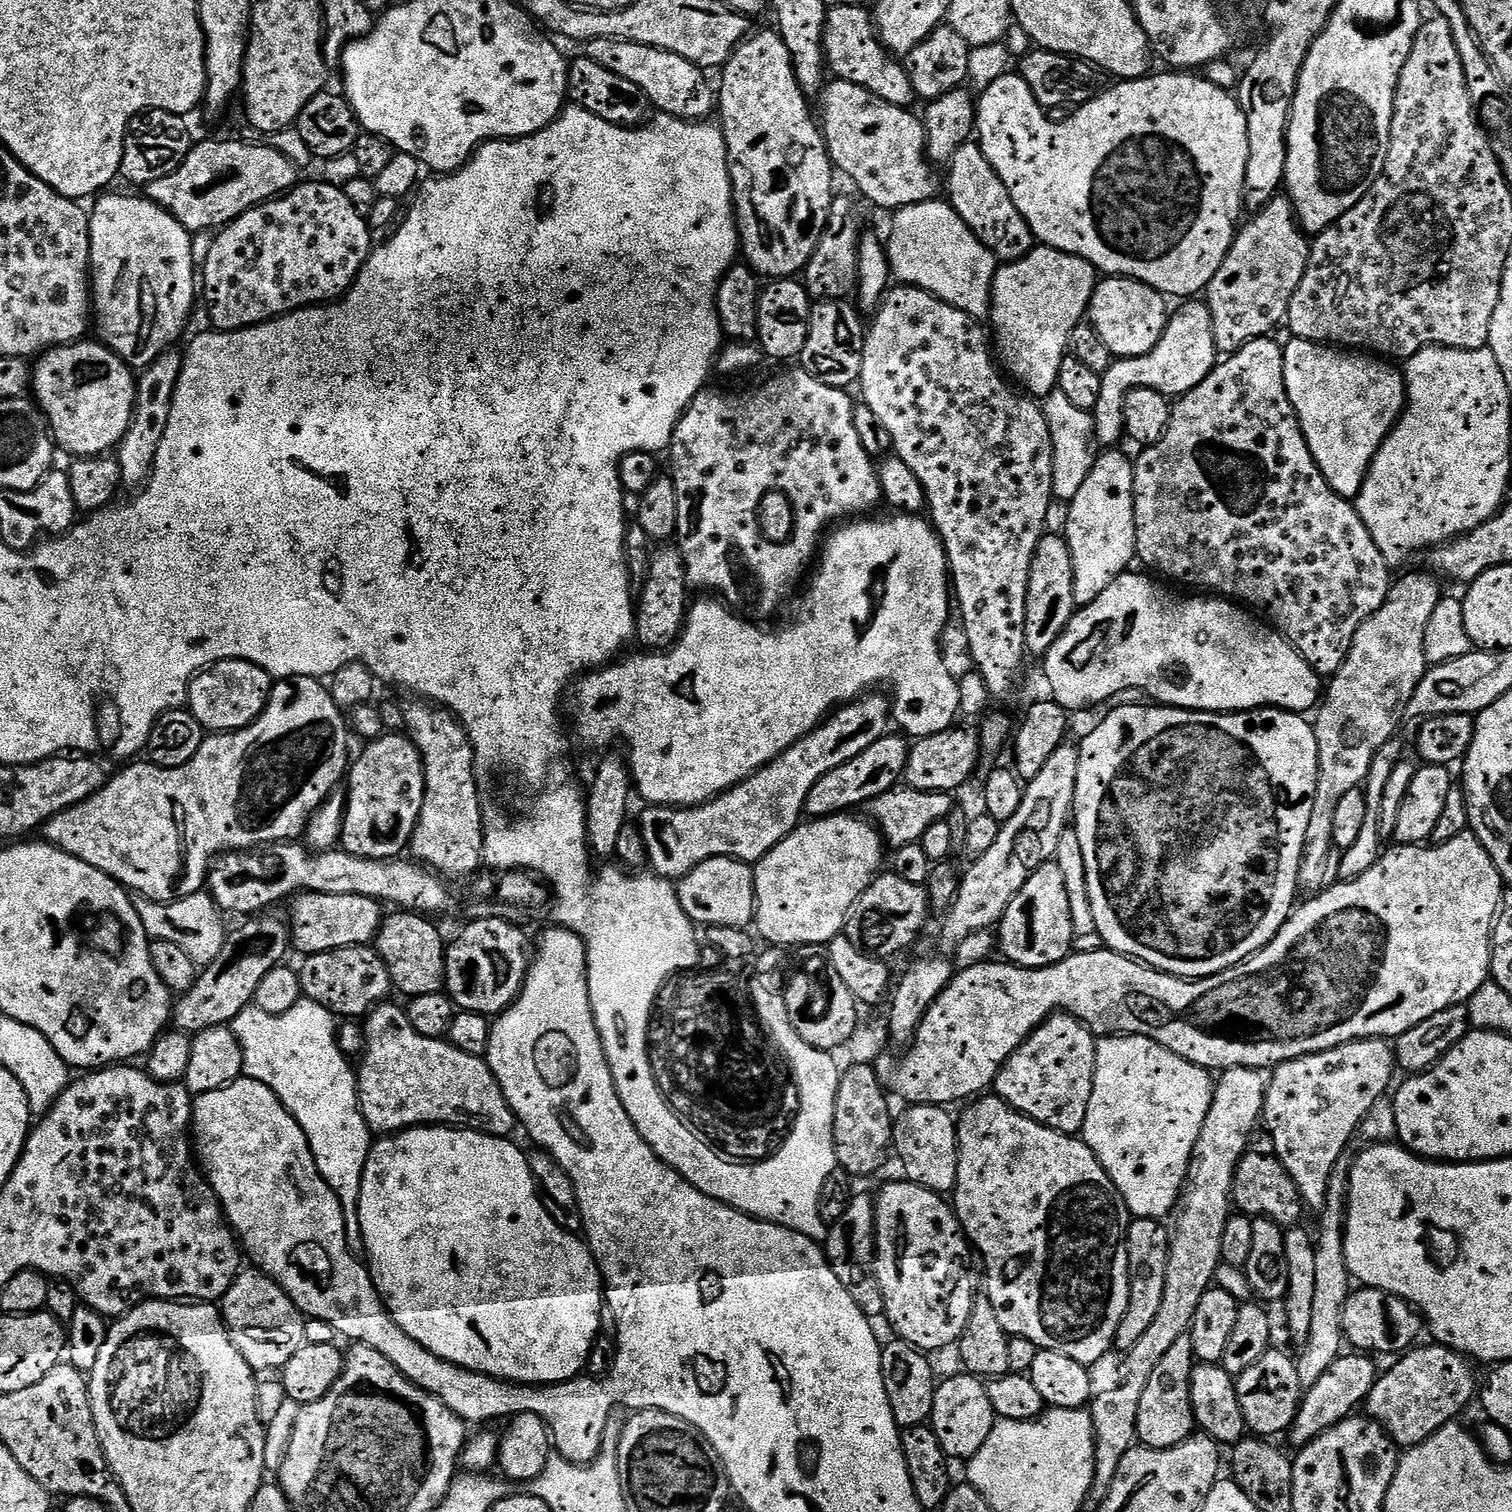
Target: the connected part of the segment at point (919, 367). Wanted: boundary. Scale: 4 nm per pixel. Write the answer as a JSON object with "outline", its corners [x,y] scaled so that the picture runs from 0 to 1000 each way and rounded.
{"outline":[[[603,189],[591,190],[585,194],[585,198],[582,199],[582,202],[576,212],[573,215],[571,223],[571,239],[567,252],[567,257],[569,257],[569,261],[571,261],[569,262],[570,266],[573,269],[575,269],[575,271],[578,271],[578,274],[583,278],[583,282],[586,282],[586,285],[589,286],[590,290],[592,301],[595,302],[597,306],[599,306],[599,308],[602,308],[602,311],[604,311],[604,316],[607,316],[607,319],[610,319],[611,326],[614,330],[613,338],[614,339],[616,338],[615,346],[618,349],[622,358],[624,359],[624,366],[627,368],[628,386],[631,390],[631,399],[632,401],[632,399],[635,401],[635,407],[638,409],[638,423],[640,425],[640,431],[643,433],[644,438],[646,438],[644,439],[645,444],[647,444],[648,448],[652,451],[654,461],[659,462],[659,460],[660,462],[664,463],[671,456],[672,452],[675,450],[675,444],[677,442],[679,390],[681,385],[681,374],[687,358],[692,354],[690,346],[693,344],[693,338],[695,337],[696,333],[697,334],[696,327],[697,300],[696,300],[694,282],[692,282],[692,274],[690,269],[683,263],[675,261],[665,251],[665,247],[662,245],[657,237],[657,233],[655,229],[655,222],[651,215],[642,208],[623,200],[618,194]]]}

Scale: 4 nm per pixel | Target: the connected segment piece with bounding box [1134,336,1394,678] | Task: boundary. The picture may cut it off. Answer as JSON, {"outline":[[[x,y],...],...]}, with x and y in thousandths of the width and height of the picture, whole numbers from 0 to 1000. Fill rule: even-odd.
{"outline":[[[833,222],[824,226],[824,229],[821,229],[821,231],[815,235],[809,236],[797,251],[792,253],[790,258],[775,267],[775,276],[771,282],[771,287],[766,293],[759,294],[755,299],[757,300],[750,304],[750,348],[753,372],[757,372],[757,376],[763,376],[759,376],[763,379],[768,378],[765,379],[768,382],[773,381],[780,386],[786,386],[788,388],[786,390],[796,390],[815,398],[822,398],[826,403],[833,405],[847,420],[850,421],[872,447],[883,447],[893,430],[896,419],[898,419],[898,414],[901,414],[901,411],[903,411],[903,409],[906,409],[906,406],[911,405],[914,398],[917,398],[917,393],[921,389],[922,381],[918,379],[920,378],[919,374],[917,369],[914,369],[914,364],[909,361],[909,356],[906,356],[906,351],[903,351],[903,345],[901,345],[897,339],[896,333],[886,328],[870,308],[851,258],[849,229],[839,225],[838,222]]]}

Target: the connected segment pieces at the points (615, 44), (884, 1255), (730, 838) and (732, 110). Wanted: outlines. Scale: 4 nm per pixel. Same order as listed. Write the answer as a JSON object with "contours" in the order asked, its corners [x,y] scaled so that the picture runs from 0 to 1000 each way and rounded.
{"contours":[[[[393,25],[388,27],[386,32],[386,36],[388,39],[396,41],[396,44],[409,49],[409,52],[414,52],[414,54],[419,54],[419,57],[425,60],[429,69],[438,76],[458,81],[468,80],[470,74],[472,76],[472,56],[471,58],[468,56],[468,53],[466,51],[468,50],[466,46],[462,45],[459,41],[437,32],[403,25]]],[[[595,779],[591,783],[587,783],[582,788],[582,792],[579,792],[578,796],[579,797],[579,840],[579,845],[583,851],[583,856],[585,856],[585,870],[586,873],[590,875],[590,878],[595,886],[599,887],[600,889],[603,889],[604,891],[610,893],[612,895],[616,896],[618,892],[627,892],[633,888],[635,883],[639,880],[640,872],[643,868],[643,861],[646,859],[646,853],[647,847],[646,844],[643,842],[643,831],[644,833],[644,828],[642,825],[642,821],[638,817],[638,813],[635,811],[635,807],[632,805],[630,797],[627,796],[624,790],[620,788],[616,788],[610,784],[604,783],[600,780]]],[[[572,459],[563,466],[554,468],[548,476],[536,485],[525,491],[525,493],[522,493],[513,503],[505,505],[498,513],[480,522],[477,526],[468,529],[466,532],[460,532],[458,534],[441,534],[440,532],[427,534],[427,537],[422,540],[422,544],[425,554],[427,557],[431,576],[440,582],[448,583],[452,579],[456,578],[456,575],[459,575],[470,567],[482,566],[499,572],[500,569],[509,565],[509,562],[512,562],[512,560],[515,560],[515,557],[519,556],[530,544],[533,525],[538,522],[538,517],[549,512],[549,509],[562,504],[562,501],[567,501],[567,499],[573,496],[573,493],[578,493],[578,491],[581,491],[581,488],[583,488],[588,483],[588,461],[577,460]]],[[[515,21],[503,21],[495,23],[491,29],[488,29],[484,34],[484,39],[478,43],[476,58],[475,56],[475,81],[479,87],[479,93],[481,97],[481,118],[484,120],[484,134],[487,141],[487,153],[489,154],[489,167],[495,177],[503,184],[524,184],[531,181],[534,177],[538,165],[541,163],[541,157],[544,157],[544,152],[546,149],[546,144],[549,142],[549,136],[552,125],[550,116],[552,109],[548,103],[548,97],[545,96],[544,87],[538,79],[538,74],[534,72],[535,64],[528,57],[526,47],[522,38],[522,33],[520,33],[520,28],[517,28]]]]}

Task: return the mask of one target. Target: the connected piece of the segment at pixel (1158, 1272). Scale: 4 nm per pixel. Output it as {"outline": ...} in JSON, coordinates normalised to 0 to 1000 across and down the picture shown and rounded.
{"outline":[[[751,806],[746,810],[746,817],[743,819],[743,823],[746,827],[747,861],[739,877],[737,890],[739,895],[741,894],[741,896],[745,896],[753,888],[753,885],[758,882],[758,880],[763,876],[766,866],[769,864],[769,856],[771,854],[771,837],[774,835],[773,814],[773,810],[767,807]]]}

